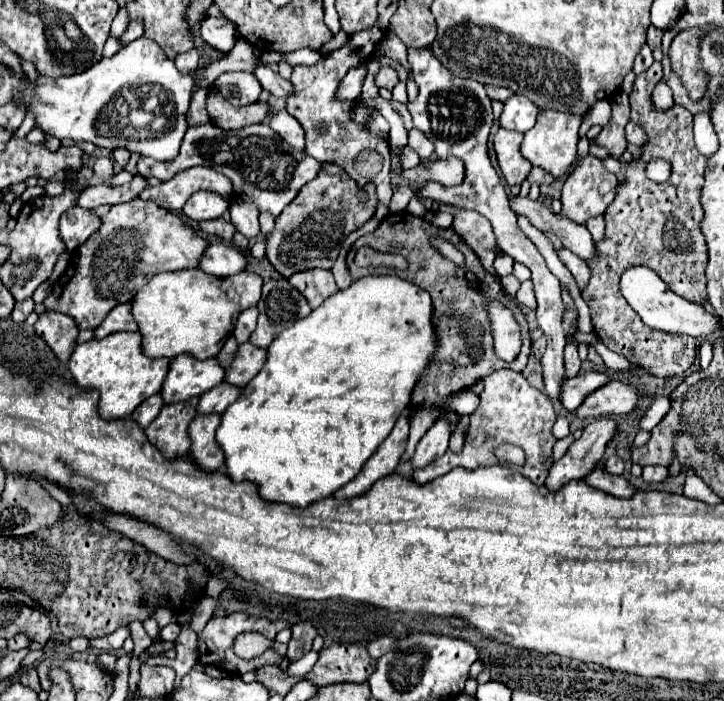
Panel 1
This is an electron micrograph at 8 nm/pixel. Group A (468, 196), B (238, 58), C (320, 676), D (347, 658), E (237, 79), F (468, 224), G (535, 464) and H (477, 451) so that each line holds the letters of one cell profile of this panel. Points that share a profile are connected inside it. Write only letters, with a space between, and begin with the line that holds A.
A
B
C D
E
F
G H

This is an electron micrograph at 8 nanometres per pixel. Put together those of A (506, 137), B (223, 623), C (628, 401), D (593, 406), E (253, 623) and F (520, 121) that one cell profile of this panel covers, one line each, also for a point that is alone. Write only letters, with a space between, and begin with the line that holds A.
A
B E
C D
F

